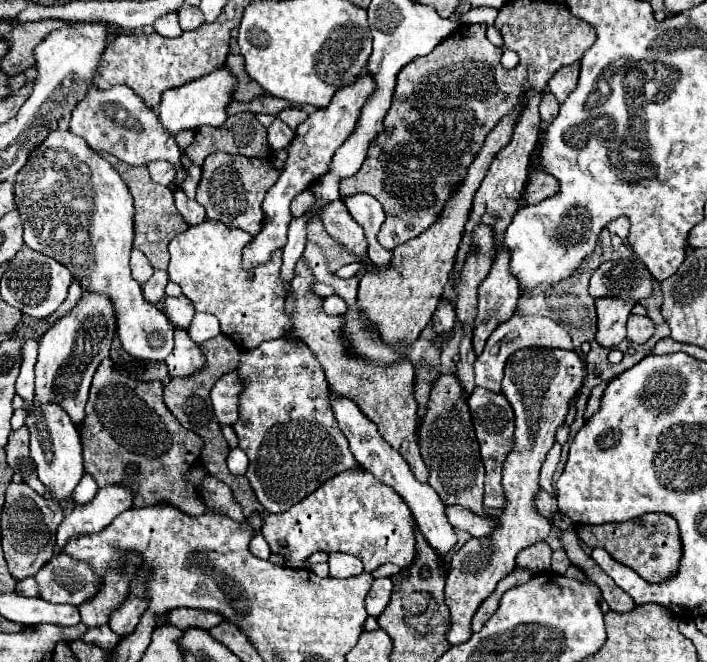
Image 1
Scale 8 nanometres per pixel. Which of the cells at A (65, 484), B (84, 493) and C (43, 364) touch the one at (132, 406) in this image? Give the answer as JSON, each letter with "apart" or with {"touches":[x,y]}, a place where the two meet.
{"A":{"touches":[81,453]},"B":{"touches":[93,478]},"C":{"touches":[88,394]}}

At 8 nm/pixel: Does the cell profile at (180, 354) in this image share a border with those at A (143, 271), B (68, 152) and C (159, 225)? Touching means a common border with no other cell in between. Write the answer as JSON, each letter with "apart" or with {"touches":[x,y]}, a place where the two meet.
{"A":"apart","B":{"touches":[173,343]},"C":"apart"}

